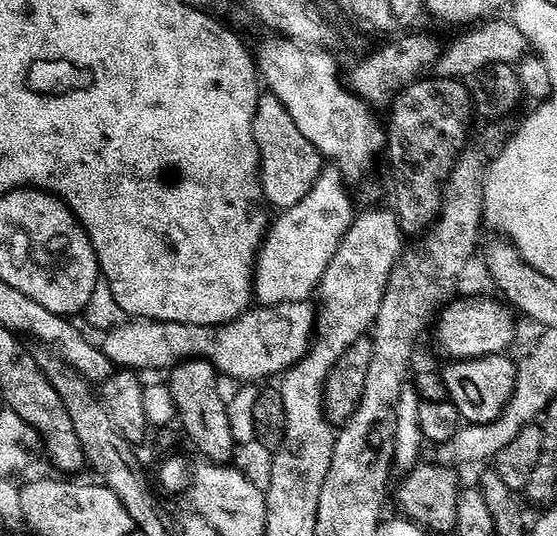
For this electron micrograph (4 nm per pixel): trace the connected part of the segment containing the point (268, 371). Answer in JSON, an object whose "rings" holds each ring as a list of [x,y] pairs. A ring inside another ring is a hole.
{"rings":[[[308,300],[280,302],[278,305],[250,307],[240,317],[221,324],[194,323],[192,321],[155,321],[152,319],[127,319],[123,324],[104,334],[105,354],[113,360],[114,366],[134,371],[141,369],[168,370],[178,361],[190,357],[202,357],[212,363],[218,374],[234,377],[237,383],[257,383],[260,377],[273,377],[291,368],[305,354],[311,344],[311,334],[315,329],[315,309]]]}

